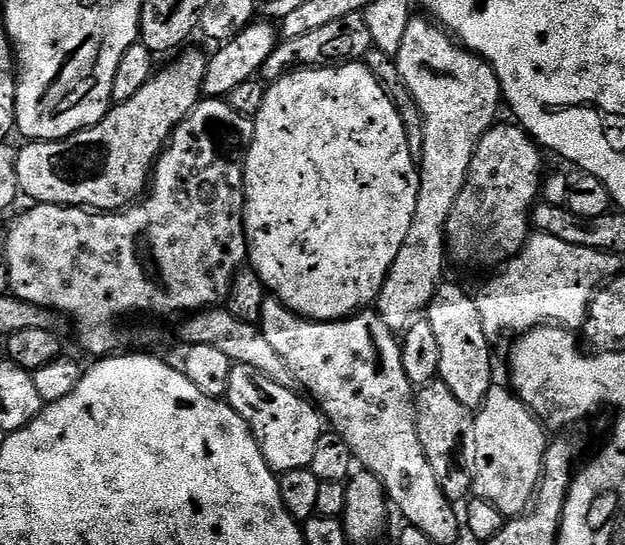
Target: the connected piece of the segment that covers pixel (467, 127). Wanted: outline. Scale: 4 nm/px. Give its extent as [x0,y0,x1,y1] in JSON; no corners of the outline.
[374,18,502,334]

